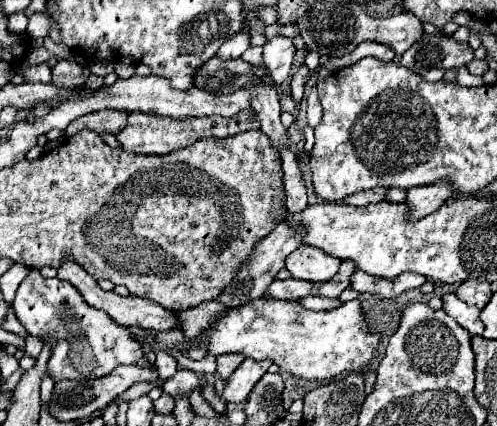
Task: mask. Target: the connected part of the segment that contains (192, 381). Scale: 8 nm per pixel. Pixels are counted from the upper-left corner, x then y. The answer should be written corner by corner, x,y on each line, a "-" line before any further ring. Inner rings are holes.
180,369
176,371
174,377
166,379
164,383
164,393
170,393
172,397
178,397
178,395
188,395
196,385
200,385
200,379
194,371
186,371
186,369

